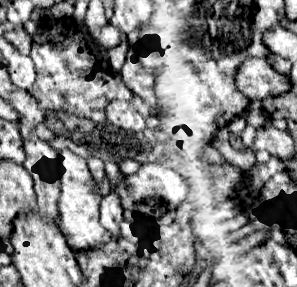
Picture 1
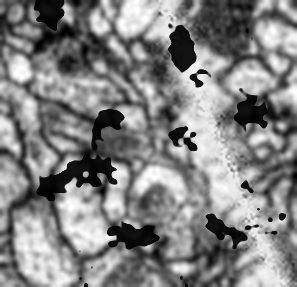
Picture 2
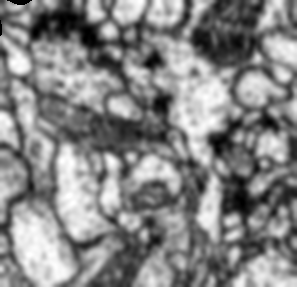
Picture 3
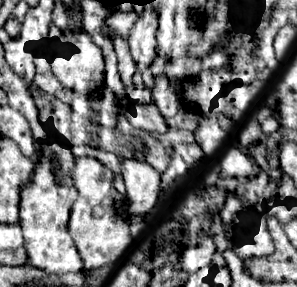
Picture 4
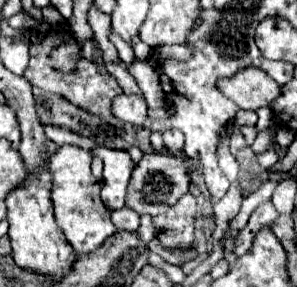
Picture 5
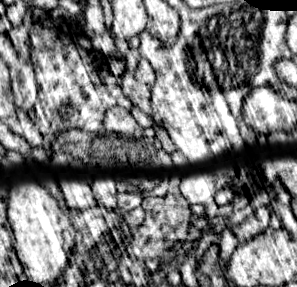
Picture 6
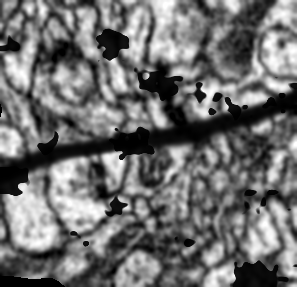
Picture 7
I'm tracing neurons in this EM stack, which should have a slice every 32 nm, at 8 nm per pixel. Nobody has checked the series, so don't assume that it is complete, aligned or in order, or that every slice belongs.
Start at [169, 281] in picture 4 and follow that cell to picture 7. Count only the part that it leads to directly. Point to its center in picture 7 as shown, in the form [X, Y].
[174, 276]

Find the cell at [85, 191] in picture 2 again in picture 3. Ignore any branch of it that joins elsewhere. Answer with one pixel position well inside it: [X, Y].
[75, 199]

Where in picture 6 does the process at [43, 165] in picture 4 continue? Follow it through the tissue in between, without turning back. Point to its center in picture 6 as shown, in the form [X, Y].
[45, 240]

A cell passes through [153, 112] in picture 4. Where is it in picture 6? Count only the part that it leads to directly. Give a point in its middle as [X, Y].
[117, 119]

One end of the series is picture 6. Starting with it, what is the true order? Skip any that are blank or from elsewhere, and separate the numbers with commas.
6, 1, 3, 2, 5, 7, 4

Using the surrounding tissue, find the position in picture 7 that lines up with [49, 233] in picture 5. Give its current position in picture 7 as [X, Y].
[44, 216]

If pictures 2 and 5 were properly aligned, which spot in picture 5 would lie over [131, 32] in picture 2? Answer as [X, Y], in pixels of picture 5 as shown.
[127, 23]

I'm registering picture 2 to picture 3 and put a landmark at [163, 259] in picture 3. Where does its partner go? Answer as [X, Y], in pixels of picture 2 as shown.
[166, 269]

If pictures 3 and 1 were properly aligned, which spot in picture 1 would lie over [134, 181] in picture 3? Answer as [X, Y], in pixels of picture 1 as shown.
[136, 191]

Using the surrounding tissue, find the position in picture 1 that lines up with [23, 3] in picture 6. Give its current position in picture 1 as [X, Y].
[24, 5]

